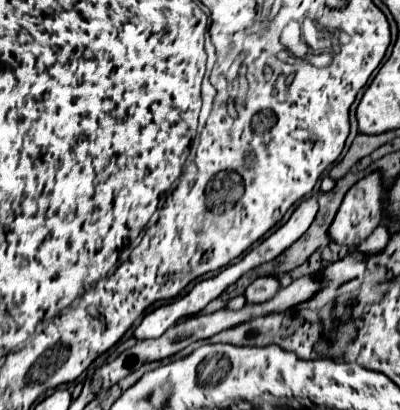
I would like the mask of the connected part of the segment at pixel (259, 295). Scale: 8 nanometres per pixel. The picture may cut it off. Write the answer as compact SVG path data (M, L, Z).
M268 274L268 276L260 276L256 278L244 292L246 300L252 304L252 302L266 302L268 298L272 298L276 292L280 290L280 280L278 276L274 274Z

